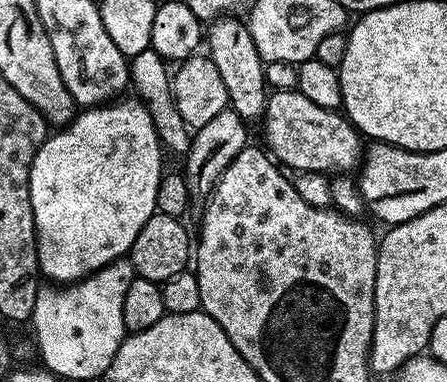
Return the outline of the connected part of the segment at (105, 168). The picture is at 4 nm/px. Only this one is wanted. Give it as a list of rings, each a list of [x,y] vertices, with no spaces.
[[[123,102],[120,106],[116,104],[99,104],[94,108],[87,108],[84,112],[76,113],[66,128],[52,133],[45,141],[38,143],[35,151],[35,159],[31,165],[31,175],[29,176],[29,196],[31,197],[31,207],[35,217],[35,252],[37,255],[38,273],[43,273],[45,277],[52,278],[55,284],[72,284],[81,278],[95,273],[103,266],[108,266],[115,259],[124,257],[130,251],[133,240],[137,240],[137,232],[151,219],[151,215],[156,213],[155,201],[157,200],[157,188],[160,180],[163,179],[165,167],[163,167],[163,156],[165,150],[159,141],[157,128],[151,119],[151,114],[143,104],[134,106],[131,102]]]

